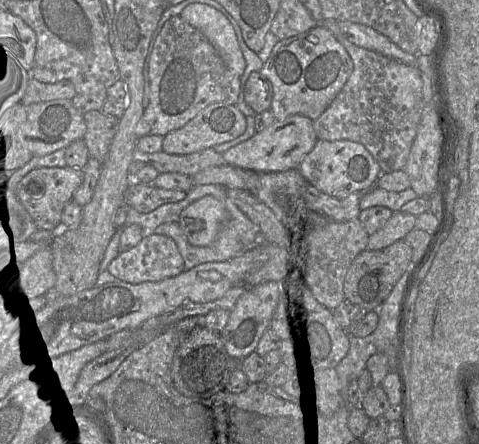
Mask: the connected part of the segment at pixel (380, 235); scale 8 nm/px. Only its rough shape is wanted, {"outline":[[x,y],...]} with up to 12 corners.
{"outline":[[393,212],[369,236],[367,250],[382,250],[415,229],[416,217]]}

